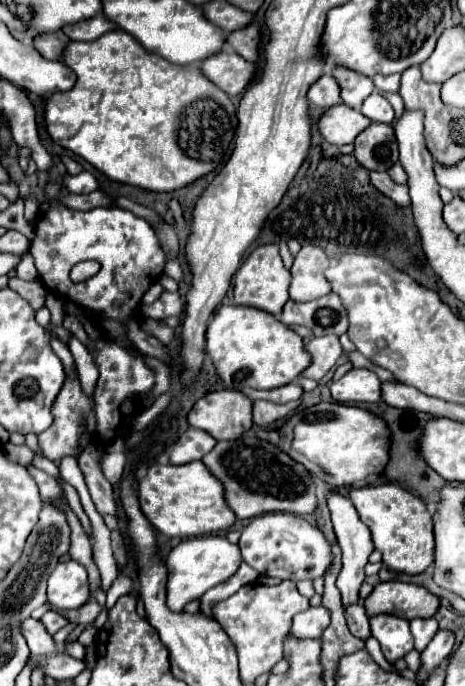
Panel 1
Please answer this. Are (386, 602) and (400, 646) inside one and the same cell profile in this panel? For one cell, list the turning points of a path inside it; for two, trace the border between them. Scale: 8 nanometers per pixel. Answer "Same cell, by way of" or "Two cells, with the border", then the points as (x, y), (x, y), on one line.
Two cells, with the border (369, 617), (375, 616), (376, 614), (386, 613), (401, 616), (402, 618), (407, 618), (409, 621)

